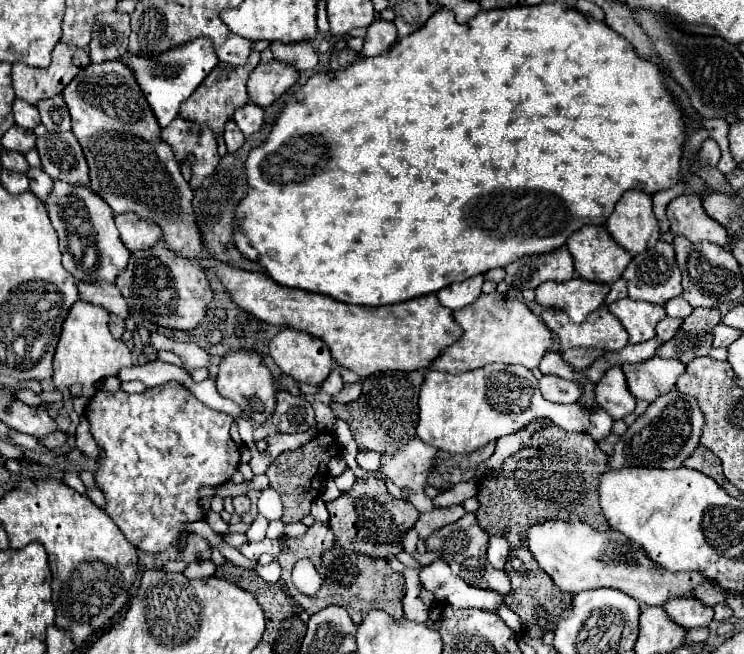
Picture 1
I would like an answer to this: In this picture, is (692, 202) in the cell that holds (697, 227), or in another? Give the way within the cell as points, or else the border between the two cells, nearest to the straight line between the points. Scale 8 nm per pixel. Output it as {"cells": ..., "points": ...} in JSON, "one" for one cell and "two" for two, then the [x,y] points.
{"cells":"one","points":[[695,215]]}

